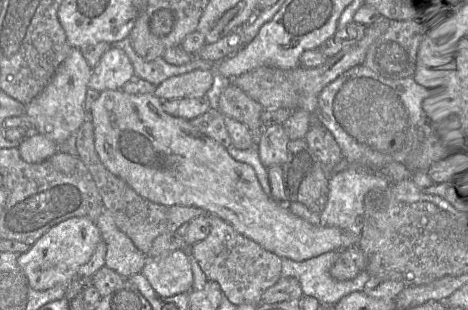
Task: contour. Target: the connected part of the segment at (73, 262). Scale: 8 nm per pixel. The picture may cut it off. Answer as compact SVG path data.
M73 217L50 228L27 252L18 256L17 262L34 290L48 290L74 280L79 268L90 260L100 241L100 230L95 222L87 217Z

